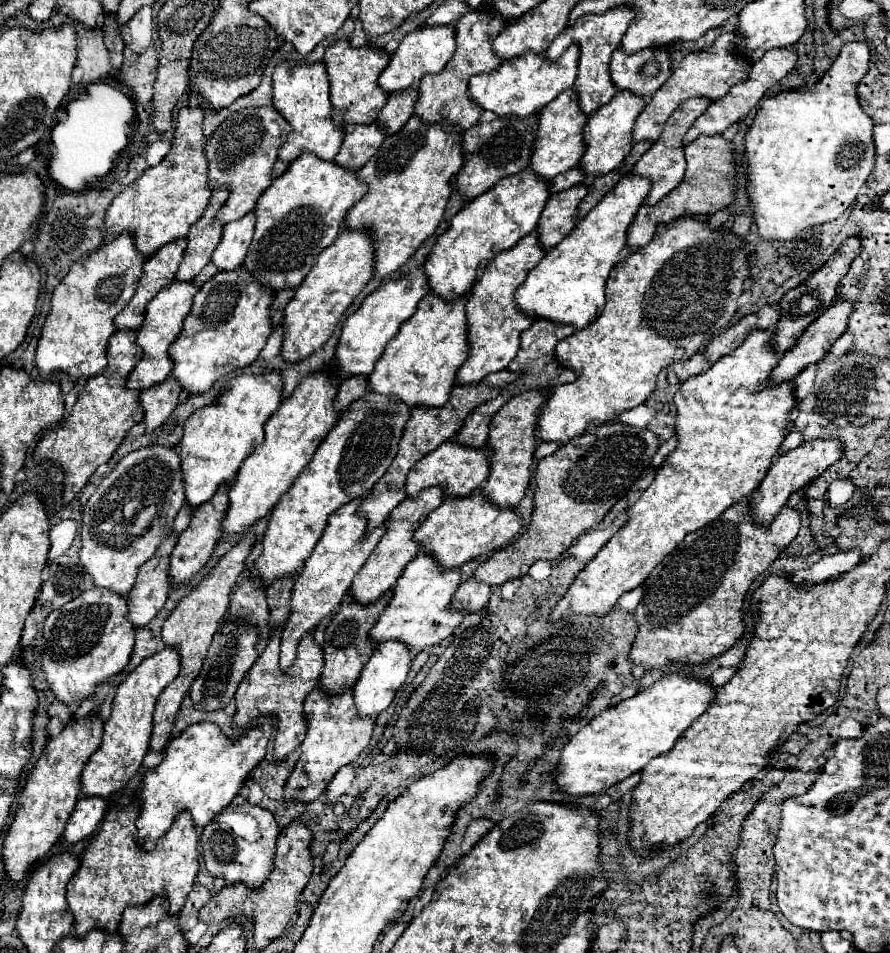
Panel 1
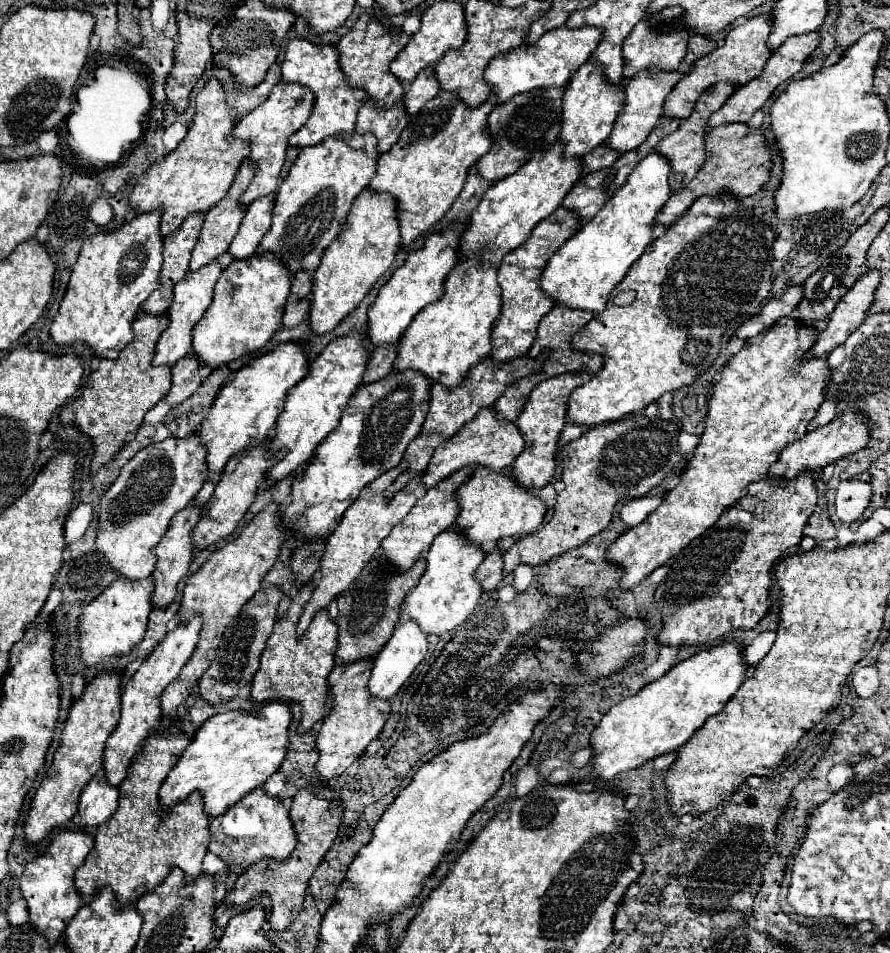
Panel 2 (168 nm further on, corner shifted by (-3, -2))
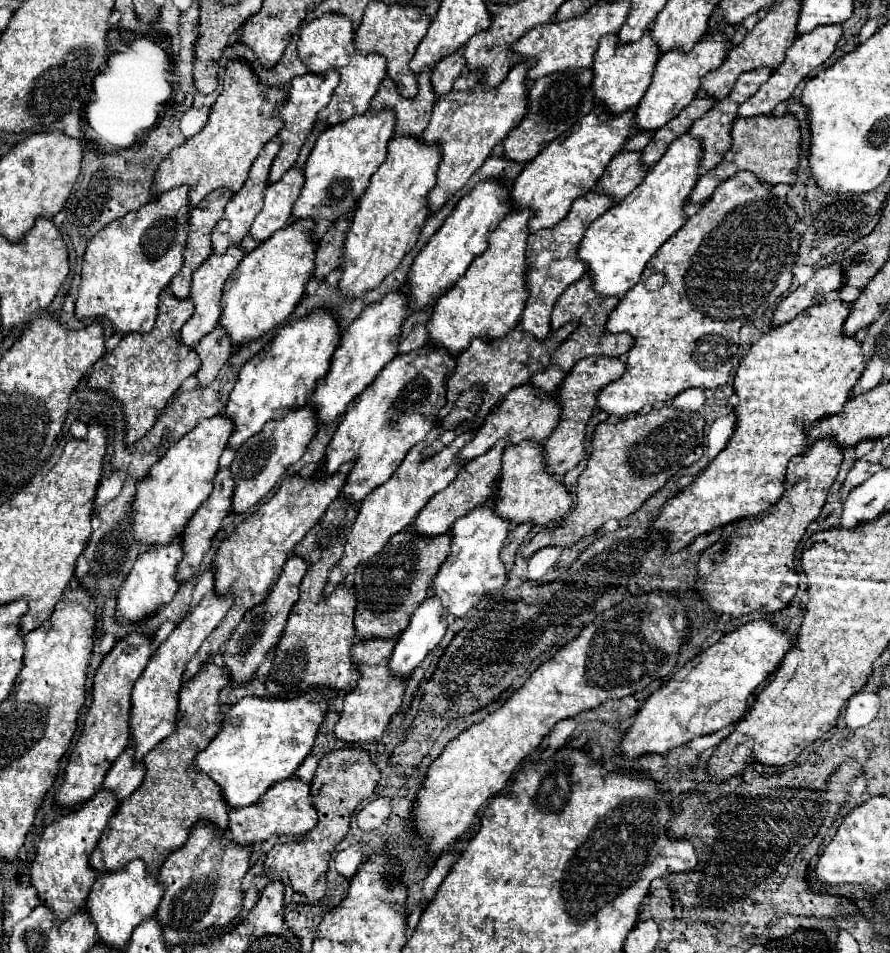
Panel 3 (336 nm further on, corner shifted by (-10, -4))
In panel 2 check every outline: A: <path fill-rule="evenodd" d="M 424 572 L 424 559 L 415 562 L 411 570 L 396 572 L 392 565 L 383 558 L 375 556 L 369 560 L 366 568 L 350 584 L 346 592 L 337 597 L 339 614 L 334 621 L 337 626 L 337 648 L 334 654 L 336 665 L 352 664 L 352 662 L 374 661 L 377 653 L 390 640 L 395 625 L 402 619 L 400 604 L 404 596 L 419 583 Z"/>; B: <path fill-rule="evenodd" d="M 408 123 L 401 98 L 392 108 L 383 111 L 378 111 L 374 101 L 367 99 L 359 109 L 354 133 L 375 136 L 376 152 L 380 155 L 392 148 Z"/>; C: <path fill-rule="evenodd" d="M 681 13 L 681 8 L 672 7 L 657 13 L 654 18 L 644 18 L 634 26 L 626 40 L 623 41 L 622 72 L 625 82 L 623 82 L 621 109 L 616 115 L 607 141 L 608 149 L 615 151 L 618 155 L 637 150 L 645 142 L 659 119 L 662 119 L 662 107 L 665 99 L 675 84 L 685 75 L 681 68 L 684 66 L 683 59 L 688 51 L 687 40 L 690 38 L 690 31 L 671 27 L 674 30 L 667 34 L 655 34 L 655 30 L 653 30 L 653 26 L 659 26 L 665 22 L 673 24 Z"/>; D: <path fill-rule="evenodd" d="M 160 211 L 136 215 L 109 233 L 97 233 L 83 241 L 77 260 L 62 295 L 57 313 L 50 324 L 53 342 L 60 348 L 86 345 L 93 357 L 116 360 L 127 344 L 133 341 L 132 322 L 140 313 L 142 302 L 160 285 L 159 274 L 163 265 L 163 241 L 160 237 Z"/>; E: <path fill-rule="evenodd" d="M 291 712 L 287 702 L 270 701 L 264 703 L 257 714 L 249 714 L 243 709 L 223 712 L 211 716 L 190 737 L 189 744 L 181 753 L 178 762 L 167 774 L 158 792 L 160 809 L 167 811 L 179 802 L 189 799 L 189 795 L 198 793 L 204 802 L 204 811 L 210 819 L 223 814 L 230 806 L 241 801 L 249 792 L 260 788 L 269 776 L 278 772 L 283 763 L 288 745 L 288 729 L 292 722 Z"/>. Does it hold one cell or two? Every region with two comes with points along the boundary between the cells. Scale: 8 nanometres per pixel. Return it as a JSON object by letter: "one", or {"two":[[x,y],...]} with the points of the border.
{"A":"one","B":"one","C":{"two":[[680,70],[662,71],[660,73],[645,72],[625,80]]},"D":"one","E":"one"}

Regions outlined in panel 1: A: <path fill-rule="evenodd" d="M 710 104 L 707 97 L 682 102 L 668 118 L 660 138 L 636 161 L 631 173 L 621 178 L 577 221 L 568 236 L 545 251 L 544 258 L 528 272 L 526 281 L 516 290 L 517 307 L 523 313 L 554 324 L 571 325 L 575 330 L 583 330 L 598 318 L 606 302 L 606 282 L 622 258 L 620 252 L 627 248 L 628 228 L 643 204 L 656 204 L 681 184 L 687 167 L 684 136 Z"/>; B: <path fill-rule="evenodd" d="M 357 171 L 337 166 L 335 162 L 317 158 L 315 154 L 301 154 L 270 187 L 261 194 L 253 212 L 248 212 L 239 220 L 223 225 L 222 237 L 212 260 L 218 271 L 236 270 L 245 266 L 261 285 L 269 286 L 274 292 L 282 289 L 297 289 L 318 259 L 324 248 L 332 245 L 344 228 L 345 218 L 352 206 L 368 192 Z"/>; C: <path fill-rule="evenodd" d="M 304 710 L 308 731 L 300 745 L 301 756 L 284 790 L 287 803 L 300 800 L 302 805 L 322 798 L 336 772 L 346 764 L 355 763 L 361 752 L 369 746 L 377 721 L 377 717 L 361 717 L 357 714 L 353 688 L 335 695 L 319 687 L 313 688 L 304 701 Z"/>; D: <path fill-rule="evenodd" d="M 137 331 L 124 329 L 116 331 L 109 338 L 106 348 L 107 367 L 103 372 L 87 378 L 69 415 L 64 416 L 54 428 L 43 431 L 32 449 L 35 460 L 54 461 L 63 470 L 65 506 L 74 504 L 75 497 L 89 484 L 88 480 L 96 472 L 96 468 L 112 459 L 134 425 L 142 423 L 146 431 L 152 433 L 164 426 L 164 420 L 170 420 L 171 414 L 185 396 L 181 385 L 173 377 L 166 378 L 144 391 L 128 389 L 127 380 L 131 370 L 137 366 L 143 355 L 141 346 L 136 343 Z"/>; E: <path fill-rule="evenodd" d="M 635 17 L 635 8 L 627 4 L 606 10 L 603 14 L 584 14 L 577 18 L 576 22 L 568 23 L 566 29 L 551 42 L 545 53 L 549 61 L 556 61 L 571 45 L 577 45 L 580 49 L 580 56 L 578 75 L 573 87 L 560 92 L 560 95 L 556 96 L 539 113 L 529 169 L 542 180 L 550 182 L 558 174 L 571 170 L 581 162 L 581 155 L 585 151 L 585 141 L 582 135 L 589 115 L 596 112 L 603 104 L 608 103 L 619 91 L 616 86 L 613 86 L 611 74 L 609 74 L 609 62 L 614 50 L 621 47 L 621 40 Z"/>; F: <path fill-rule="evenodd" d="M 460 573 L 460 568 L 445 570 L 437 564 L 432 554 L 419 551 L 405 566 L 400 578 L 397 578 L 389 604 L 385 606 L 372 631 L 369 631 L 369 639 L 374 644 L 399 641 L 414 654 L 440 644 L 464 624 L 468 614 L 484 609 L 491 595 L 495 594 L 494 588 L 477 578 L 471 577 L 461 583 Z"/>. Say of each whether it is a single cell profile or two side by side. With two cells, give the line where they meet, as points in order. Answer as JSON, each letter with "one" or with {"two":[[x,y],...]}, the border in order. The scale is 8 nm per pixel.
{"A":{"two":[[630,173],[645,177],[651,185],[643,203]]},"B":{"two":[[253,212],[256,221],[252,231],[251,242],[244,255],[243,265]]},"C":"one","D":{"two":[[141,391],[138,396],[143,410],[141,422]]},"E":{"two":[[573,86],[576,90],[577,103],[580,106],[580,110],[588,115]]},"F":{"two":[[461,583],[454,592],[452,604],[467,614]]}}

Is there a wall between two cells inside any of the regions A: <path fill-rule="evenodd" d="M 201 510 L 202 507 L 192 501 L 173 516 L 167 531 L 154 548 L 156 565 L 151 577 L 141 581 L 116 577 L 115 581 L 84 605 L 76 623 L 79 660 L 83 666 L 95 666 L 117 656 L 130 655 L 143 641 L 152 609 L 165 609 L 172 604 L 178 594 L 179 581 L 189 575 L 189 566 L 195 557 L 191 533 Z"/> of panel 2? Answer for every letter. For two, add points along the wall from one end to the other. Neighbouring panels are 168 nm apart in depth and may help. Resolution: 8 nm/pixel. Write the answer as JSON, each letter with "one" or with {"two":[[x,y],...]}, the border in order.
{"A":{"two":[[150,577],[153,585],[150,593],[152,608]]}}

